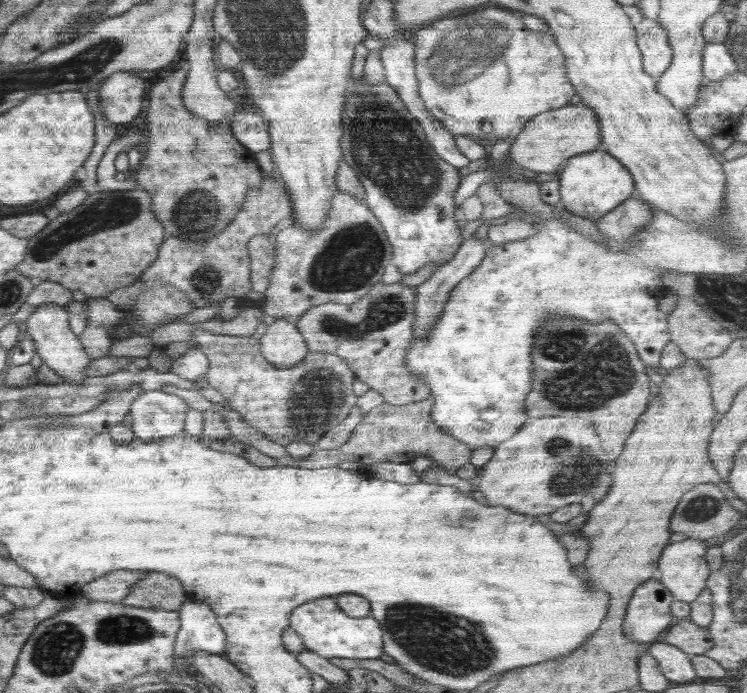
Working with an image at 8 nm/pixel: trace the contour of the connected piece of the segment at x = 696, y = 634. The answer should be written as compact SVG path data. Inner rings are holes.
M688 618L676 621L661 636L666 644L677 646L689 656L704 655L713 646L707 628L696 626Z

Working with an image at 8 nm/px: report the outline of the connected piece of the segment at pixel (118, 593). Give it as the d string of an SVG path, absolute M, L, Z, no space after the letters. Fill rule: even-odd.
M116 570L114 574L106 574L106 578L98 578L80 589L84 600L90 602L118 602L130 593L134 582L146 577L146 572L130 572L130 570Z

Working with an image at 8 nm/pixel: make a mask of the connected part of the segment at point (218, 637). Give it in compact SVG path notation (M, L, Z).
M190 596L184 604L182 604L179 609L179 622L180 630L178 630L175 649L174 649L174 661L173 667L177 668L184 673L184 661L183 658L187 658L188 662L189 656L192 653L198 651L209 652L212 654L224 655L226 644L226 634L224 634L220 628L220 624L216 622L215 612L212 608L200 600L192 600Z

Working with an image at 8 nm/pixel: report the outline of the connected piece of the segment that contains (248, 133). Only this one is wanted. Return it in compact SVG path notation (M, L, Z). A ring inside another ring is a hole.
M236 114L230 124L238 142L251 153L259 153L271 148L270 135L266 134L267 120L262 116L240 116Z

